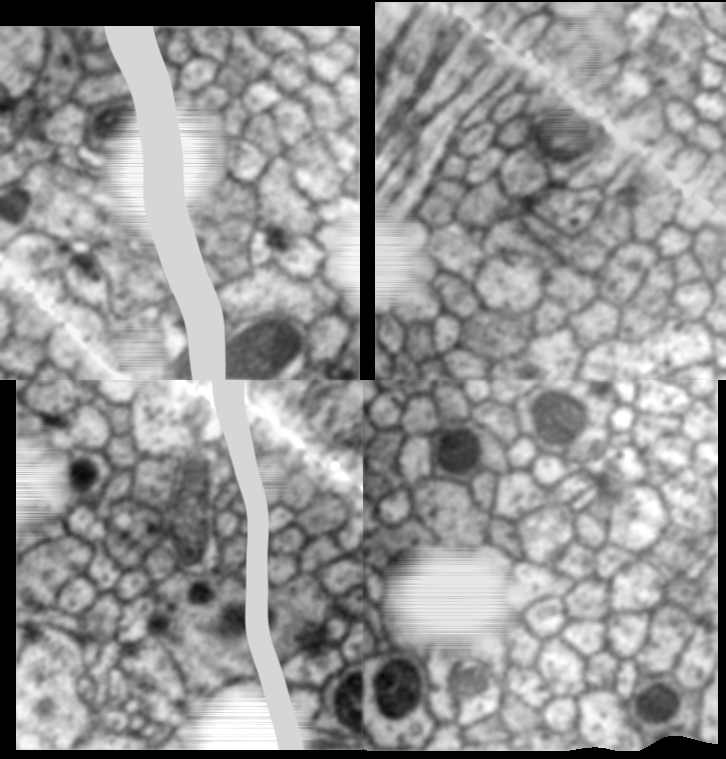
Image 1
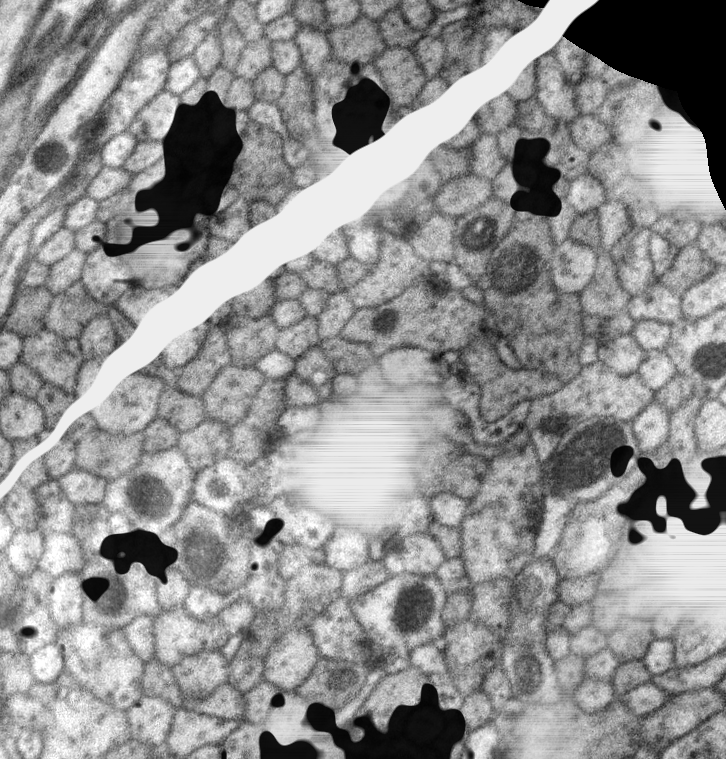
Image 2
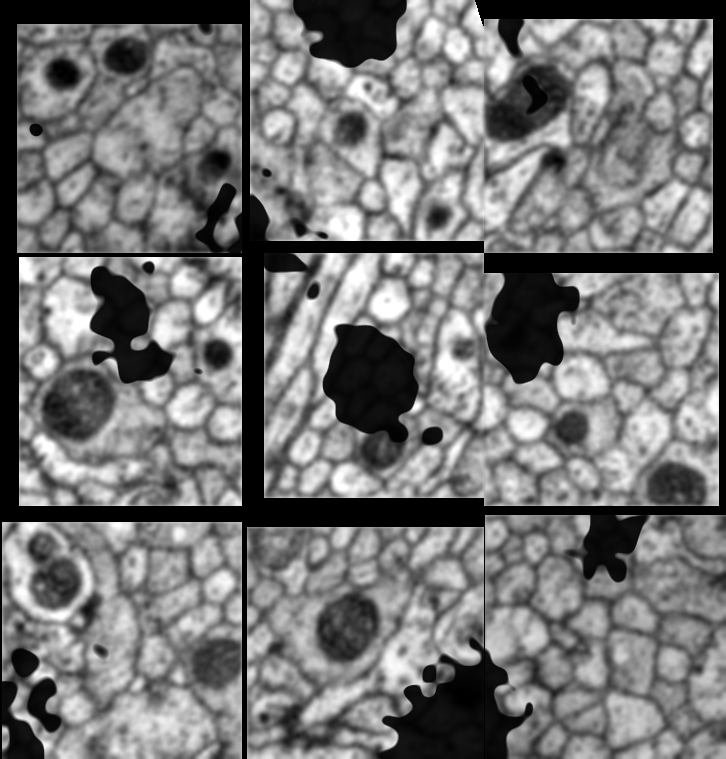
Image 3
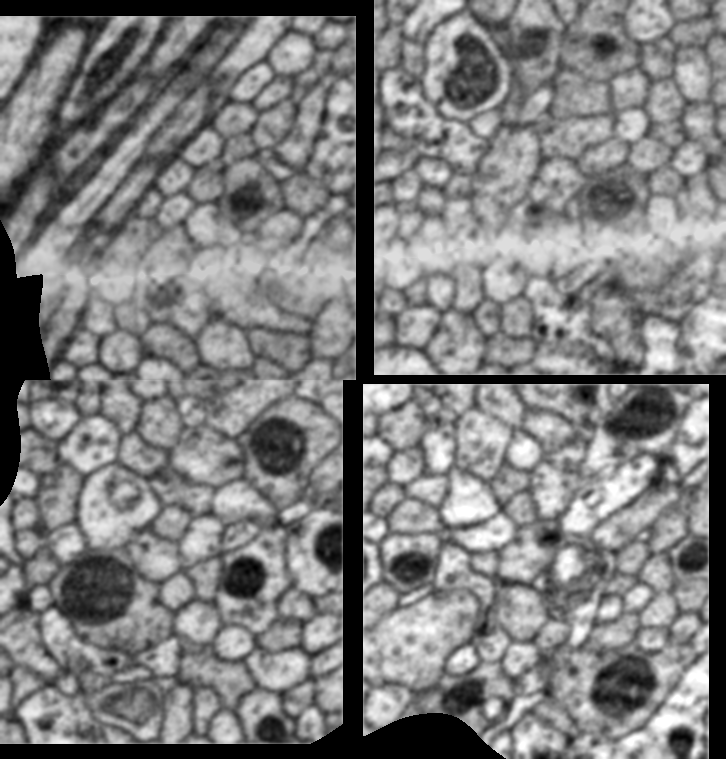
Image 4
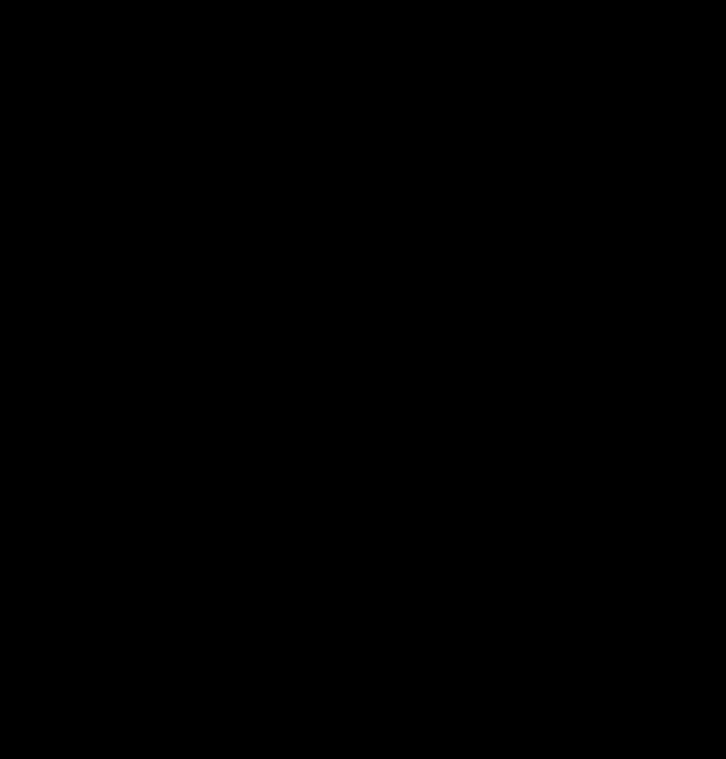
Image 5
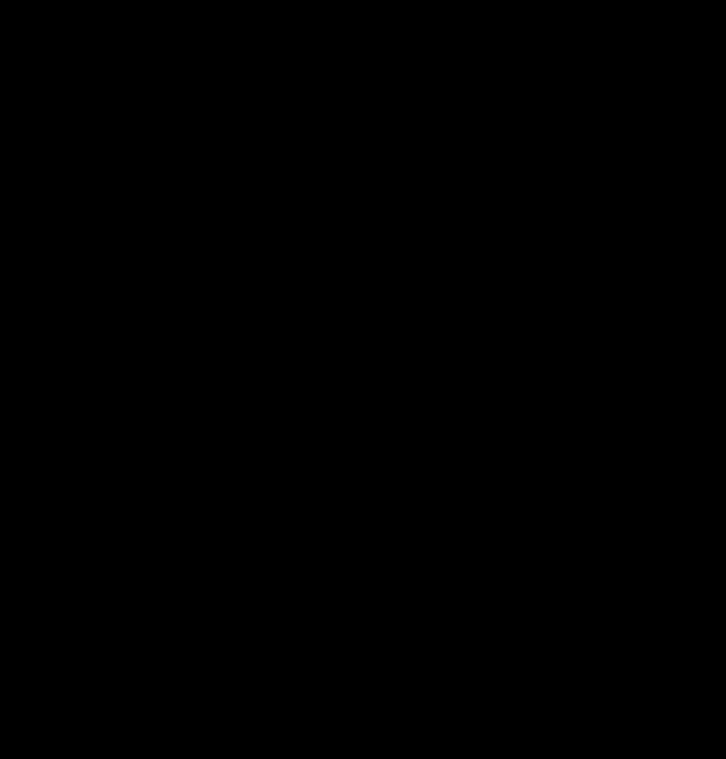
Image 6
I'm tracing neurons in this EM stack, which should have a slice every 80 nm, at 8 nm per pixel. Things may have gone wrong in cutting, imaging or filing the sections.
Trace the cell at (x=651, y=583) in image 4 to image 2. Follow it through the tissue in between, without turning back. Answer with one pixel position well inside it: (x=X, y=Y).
(x=607, y=611)

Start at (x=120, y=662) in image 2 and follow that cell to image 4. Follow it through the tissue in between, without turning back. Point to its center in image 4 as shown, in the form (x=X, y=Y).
(x=157, y=560)

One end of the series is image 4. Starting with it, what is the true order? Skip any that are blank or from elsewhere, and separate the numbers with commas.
4, 3, 1, 2

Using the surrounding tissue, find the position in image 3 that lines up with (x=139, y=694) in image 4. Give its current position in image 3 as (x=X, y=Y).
(x=143, y=495)

